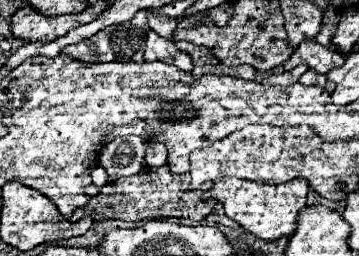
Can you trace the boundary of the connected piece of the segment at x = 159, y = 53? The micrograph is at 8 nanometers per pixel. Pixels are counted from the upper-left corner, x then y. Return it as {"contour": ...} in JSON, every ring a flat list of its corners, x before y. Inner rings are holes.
{"contour":[[147,31,147,39,145,39,145,61,163,61,163,63,171,63,175,67,179,67,181,71,191,71,193,63,191,57,183,51,179,51,175,47,175,43,171,39,163,39,159,37,155,31]]}

